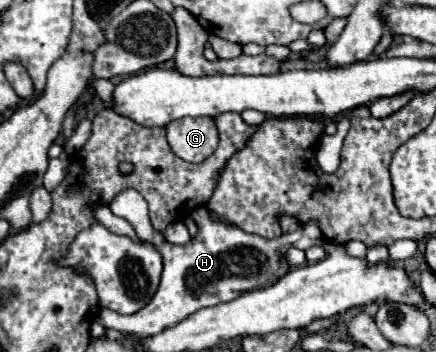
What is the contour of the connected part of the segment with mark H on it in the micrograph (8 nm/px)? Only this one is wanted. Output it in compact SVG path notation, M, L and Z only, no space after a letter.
M136 190L120 192L112 200L110 210L116 216L126 218L134 226L136 234L142 240L152 242L164 258L162 282L148 306L144 306L140 312L130 314L130 316L122 316L122 314L106 310L106 308L102 308L98 314L98 322L104 328L114 328L114 330L128 332L134 336L154 336L154 334L162 332L164 328L182 322L186 316L194 314L200 308L230 302L244 292L260 290L260 288L274 284L282 274L286 274L290 270L290 264L286 262L286 258L282 254L282 252L286 252L286 248L304 246L306 242L316 244L318 242L316 238L322 238L316 224L308 222L308 224L300 224L296 232L282 234L280 238L268 240L258 234L244 232L238 226L212 220L206 206L200 206L200 208L196 208L198 236L184 246L176 246L176 244L166 242L164 236L152 228L148 212L146 212L148 204L140 192L136 192Z

